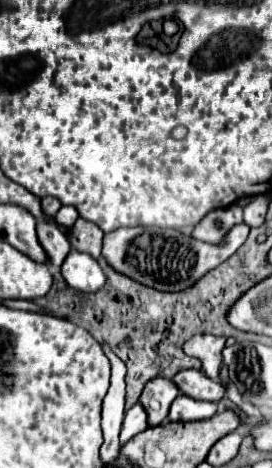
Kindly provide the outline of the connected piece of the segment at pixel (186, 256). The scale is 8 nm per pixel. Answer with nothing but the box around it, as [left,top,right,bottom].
[103,222,249,290]

